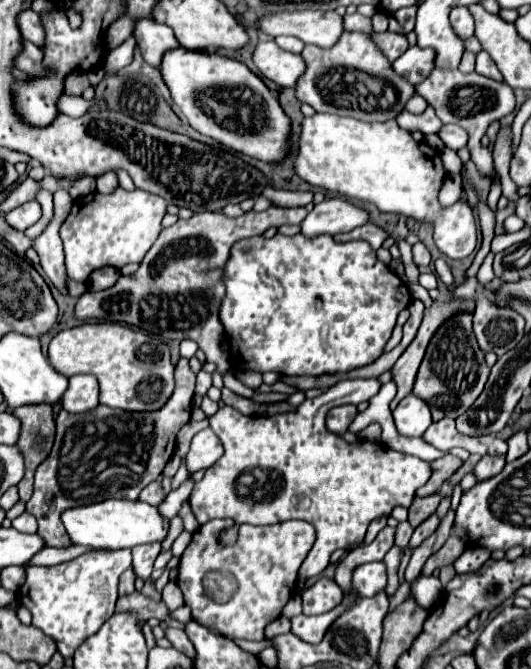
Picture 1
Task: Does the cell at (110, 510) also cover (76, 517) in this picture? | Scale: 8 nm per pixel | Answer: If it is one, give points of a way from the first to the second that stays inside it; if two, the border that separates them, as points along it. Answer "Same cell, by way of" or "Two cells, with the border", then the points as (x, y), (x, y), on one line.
Same cell, by way of (93, 511)

